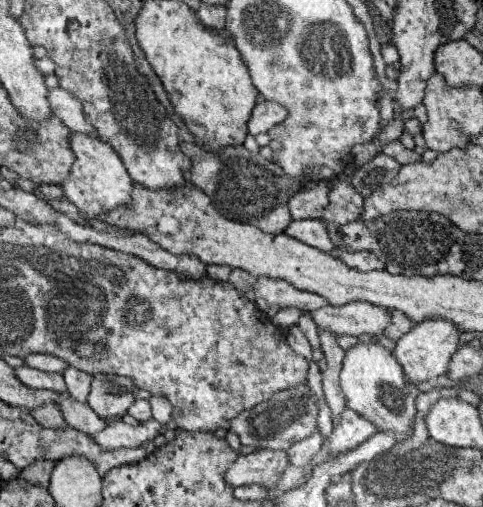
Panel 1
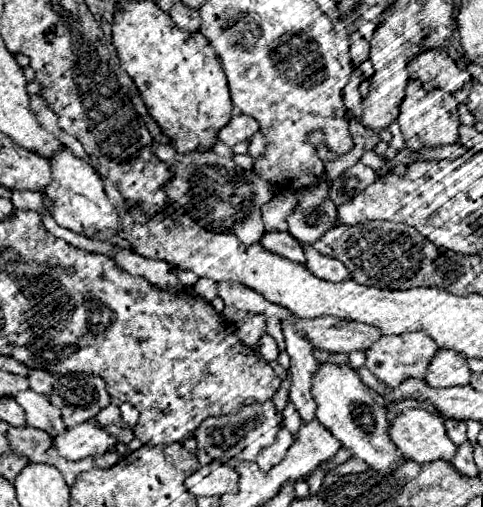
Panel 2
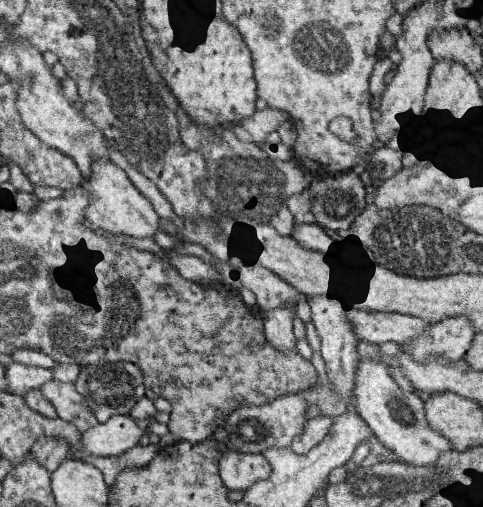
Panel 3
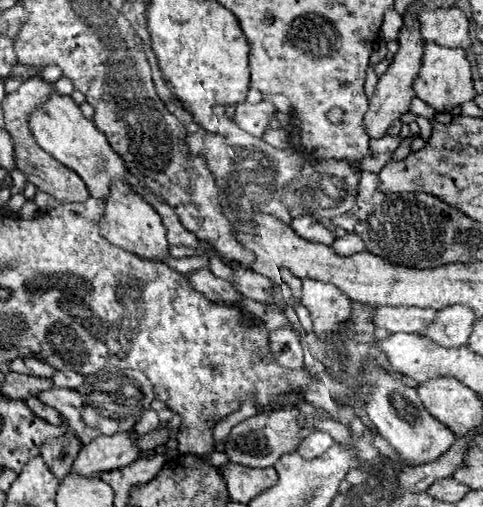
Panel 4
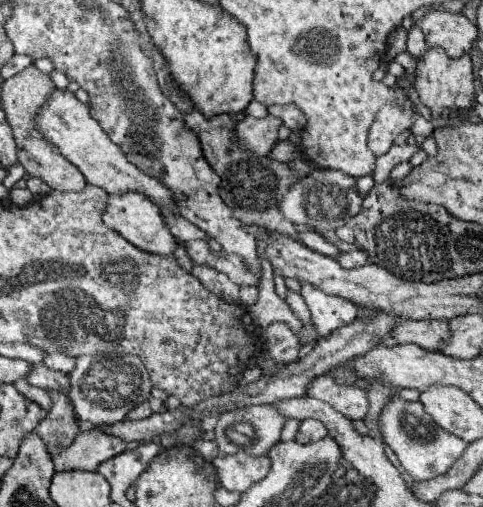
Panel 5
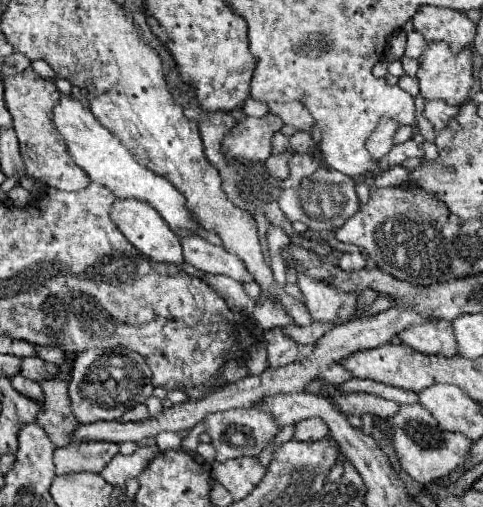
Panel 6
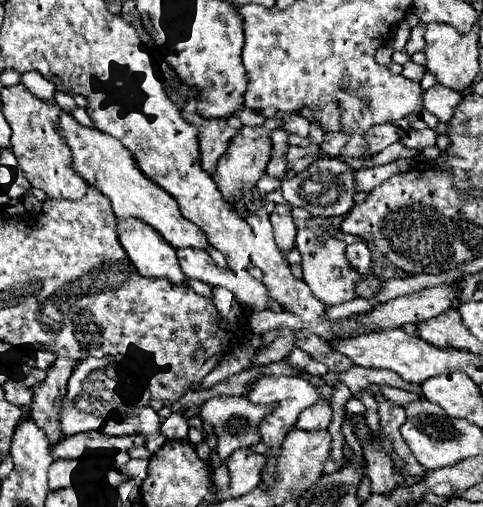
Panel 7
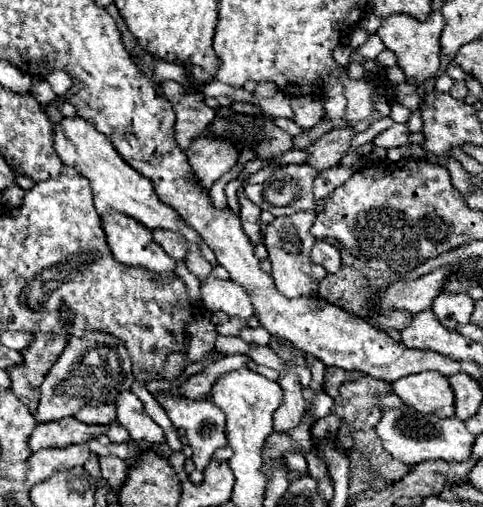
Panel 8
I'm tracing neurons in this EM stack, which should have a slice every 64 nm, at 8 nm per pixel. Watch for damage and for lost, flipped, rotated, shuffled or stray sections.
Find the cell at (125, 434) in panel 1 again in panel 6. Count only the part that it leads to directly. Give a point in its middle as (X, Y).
(80, 456)

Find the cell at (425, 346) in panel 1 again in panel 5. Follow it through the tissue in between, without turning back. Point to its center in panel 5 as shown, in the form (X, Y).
(468, 334)

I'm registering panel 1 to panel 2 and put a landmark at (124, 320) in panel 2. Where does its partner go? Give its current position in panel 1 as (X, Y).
(155, 313)

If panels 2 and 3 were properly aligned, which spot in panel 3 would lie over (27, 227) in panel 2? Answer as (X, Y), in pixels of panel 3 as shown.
(56, 223)

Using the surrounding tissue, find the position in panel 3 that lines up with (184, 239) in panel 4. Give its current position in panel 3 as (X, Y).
(178, 227)

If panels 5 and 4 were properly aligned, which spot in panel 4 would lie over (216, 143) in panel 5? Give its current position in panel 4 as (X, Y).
(222, 155)

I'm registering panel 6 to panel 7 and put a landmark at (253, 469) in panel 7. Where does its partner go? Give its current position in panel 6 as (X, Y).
(248, 480)

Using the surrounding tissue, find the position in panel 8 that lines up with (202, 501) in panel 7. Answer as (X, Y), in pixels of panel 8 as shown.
(178, 506)

